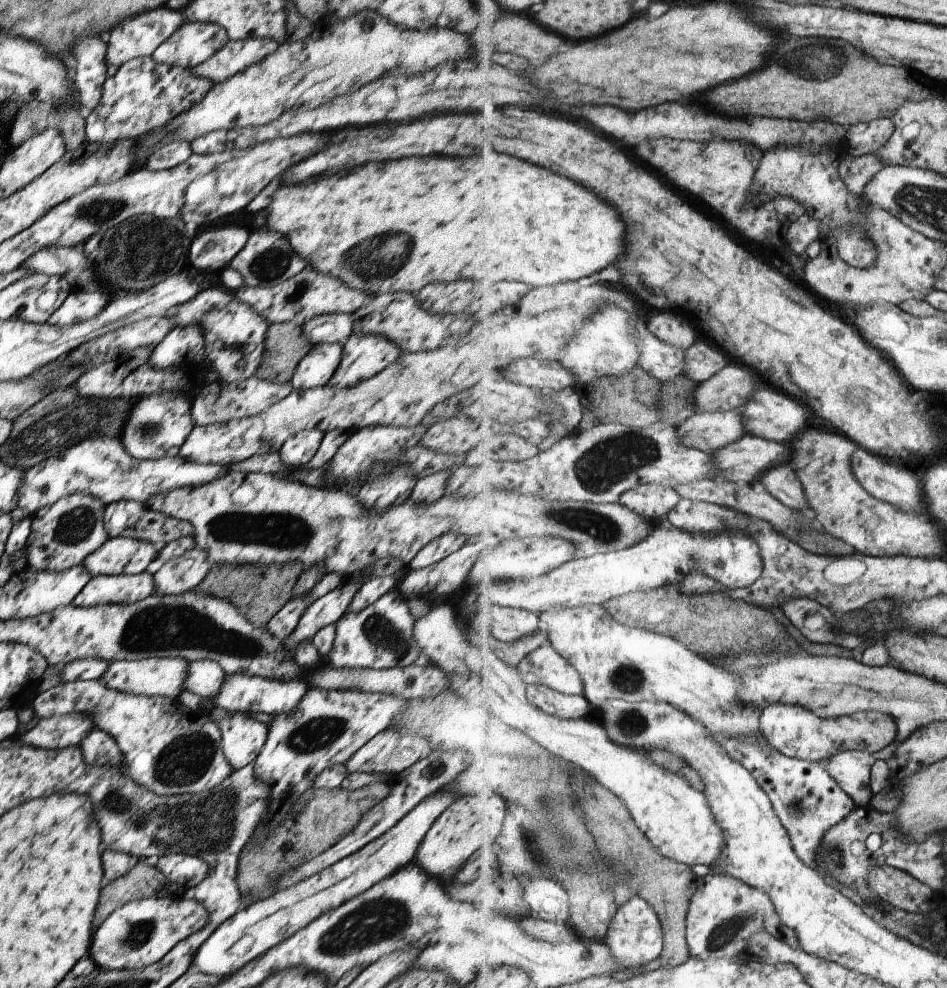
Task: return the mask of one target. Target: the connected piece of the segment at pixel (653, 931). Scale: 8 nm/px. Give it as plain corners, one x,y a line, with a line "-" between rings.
633,898
632,901
620,906
609,926
604,943
607,951
611,951
621,968
637,968
657,960
664,953
664,928
653,906
643,898

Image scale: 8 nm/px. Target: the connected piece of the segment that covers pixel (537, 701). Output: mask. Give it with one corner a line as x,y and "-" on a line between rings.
545,684
527,686
528,698
541,710
558,718
576,720
590,716
592,705
584,695
565,695

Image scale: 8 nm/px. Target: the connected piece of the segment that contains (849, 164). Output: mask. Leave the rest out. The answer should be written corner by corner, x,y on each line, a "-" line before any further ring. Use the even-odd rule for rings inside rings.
846,154
840,164
840,176
845,178
849,190
857,196
863,196
865,186
873,180
877,172
885,167
879,156
867,154
861,157
853,157

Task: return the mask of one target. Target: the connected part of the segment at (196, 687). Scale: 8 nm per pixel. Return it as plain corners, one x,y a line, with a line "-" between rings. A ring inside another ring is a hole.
208,659
197,660
187,666
183,689
205,699
215,698
217,690
221,690
223,678
225,674
215,662

